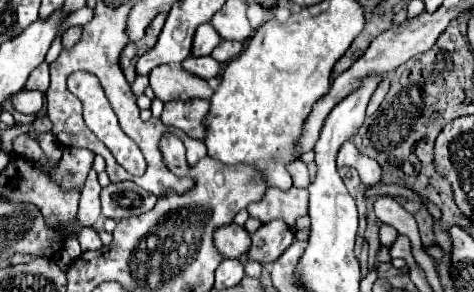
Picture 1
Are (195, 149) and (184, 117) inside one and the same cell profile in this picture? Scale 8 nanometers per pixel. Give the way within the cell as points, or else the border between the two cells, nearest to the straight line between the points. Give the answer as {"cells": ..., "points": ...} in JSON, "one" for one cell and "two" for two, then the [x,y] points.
{"cells":"two","points":[[176,130],[184,131],[190,138],[203,140]]}

